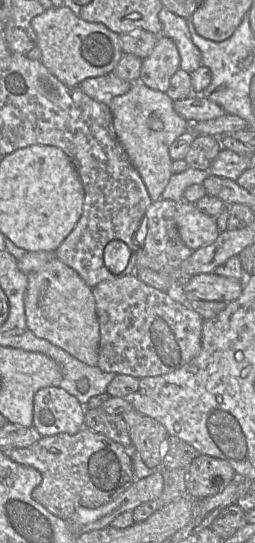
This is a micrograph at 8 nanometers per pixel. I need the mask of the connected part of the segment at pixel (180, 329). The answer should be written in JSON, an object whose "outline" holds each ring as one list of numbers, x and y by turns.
{"outline":[[136,274,118,276,92,289,99,321,100,341,97,367,106,372,137,378,159,376,189,363,201,351,204,319,184,302,184,292,163,292,143,283]]}

